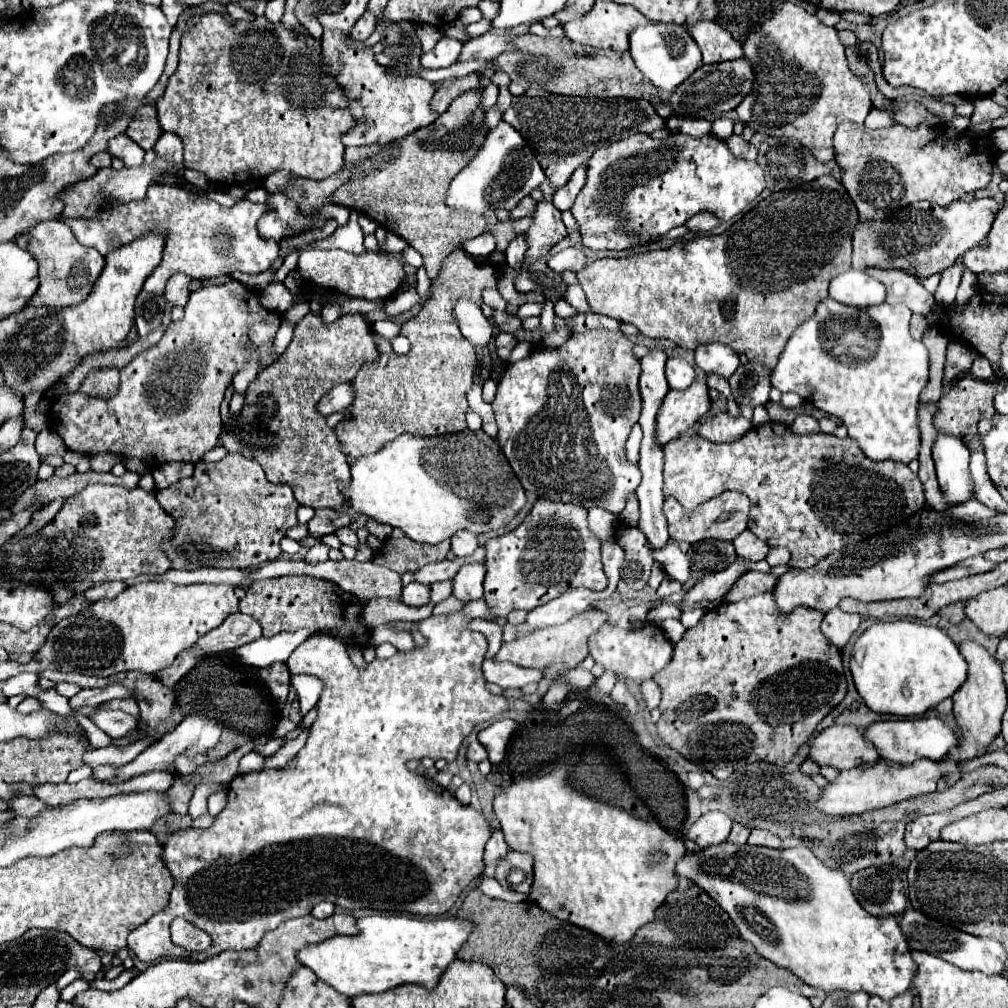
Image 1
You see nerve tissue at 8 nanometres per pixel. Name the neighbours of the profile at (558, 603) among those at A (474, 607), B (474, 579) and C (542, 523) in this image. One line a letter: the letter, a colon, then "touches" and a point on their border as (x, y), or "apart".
A: apart
B: apart
C: touches (562, 593)

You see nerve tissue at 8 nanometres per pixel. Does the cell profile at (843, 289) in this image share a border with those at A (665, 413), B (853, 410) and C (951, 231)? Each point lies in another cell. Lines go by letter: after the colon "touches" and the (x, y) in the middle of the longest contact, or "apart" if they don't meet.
A: apart
B: touches (852, 305)
C: touches (858, 269)

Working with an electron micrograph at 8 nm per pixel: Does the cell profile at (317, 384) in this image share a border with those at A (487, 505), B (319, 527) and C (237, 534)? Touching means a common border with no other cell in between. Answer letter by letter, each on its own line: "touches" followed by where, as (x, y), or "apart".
A: touches (347, 486)
B: touches (329, 507)
C: touches (265, 474)

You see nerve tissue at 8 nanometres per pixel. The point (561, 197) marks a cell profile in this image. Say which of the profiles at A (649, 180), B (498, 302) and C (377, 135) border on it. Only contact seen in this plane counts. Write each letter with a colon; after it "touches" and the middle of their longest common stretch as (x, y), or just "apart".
A: touches (581, 188)
B: apart
C: apart

